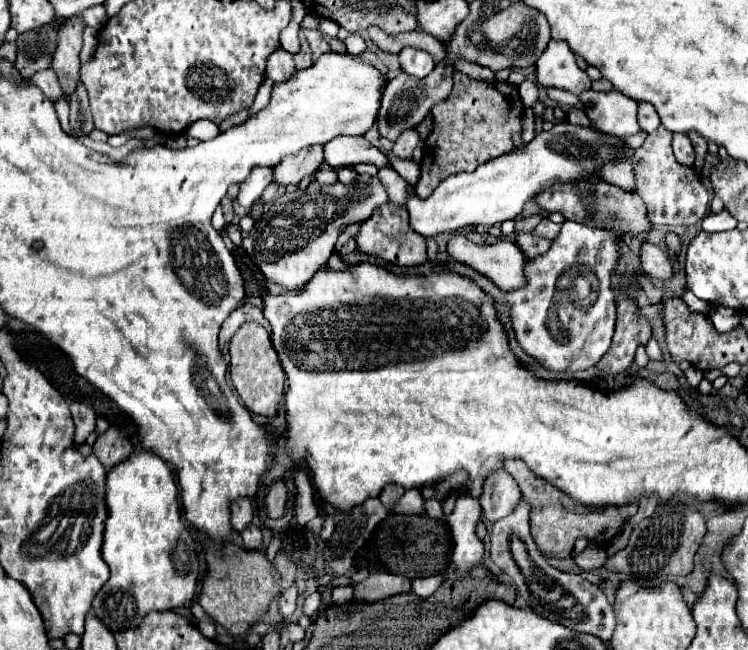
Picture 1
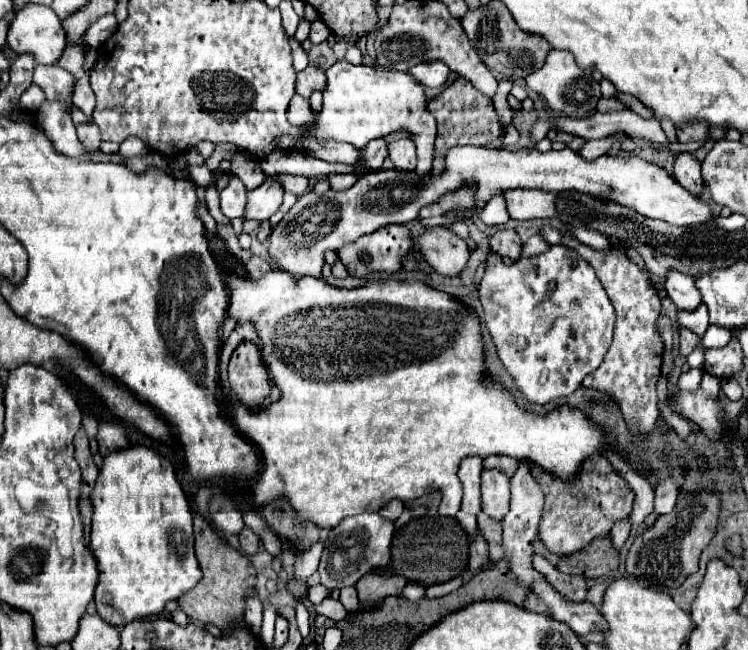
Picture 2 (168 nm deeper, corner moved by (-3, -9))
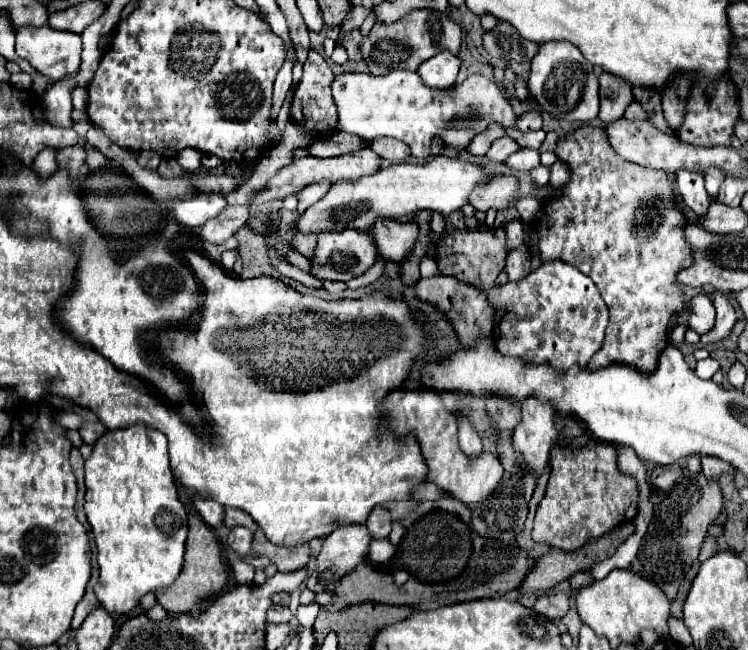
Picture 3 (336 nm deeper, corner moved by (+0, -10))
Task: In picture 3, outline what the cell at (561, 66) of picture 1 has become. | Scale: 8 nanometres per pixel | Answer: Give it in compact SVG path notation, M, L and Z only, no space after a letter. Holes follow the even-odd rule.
M552 41L540 45L536 59L532 59L528 89L532 89L532 95L540 105L540 109L550 113L558 121L582 125L598 117L600 97L598 97L598 79L592 71L592 63L588 63L580 53L580 49L568 41Z

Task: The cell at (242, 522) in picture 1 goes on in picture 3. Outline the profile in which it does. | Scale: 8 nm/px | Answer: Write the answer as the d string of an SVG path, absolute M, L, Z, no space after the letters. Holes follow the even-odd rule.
M196 499L194 507L210 527L216 529L216 527L224 525L224 507L220 503L216 503L212 499Z

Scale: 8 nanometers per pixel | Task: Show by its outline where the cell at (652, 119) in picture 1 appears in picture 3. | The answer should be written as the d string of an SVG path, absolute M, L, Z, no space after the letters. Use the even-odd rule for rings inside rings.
M500 137L500 139L496 139L494 143L492 143L492 147L490 147L490 151L486 153L492 161L500 161L500 163L504 163L512 153L518 153L522 147L518 145L518 143L514 143L514 139L512 137Z

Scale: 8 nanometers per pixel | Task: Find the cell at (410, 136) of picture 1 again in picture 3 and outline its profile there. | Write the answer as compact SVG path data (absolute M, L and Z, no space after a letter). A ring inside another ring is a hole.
M390 137L374 139L370 147L388 163L402 163L402 161L410 159L408 145L404 141L398 141L398 139L390 139Z

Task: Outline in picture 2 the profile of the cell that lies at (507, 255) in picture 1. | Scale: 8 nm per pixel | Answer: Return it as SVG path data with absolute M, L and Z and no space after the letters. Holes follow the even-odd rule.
M443 226L425 228L425 232L413 238L413 250L439 274L457 276L467 268L469 250L463 238Z

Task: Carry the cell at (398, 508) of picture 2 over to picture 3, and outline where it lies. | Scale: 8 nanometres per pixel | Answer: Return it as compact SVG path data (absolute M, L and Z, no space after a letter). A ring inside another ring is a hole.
M374 507L368 521L366 521L366 527L372 531L372 537L374 539L380 539L380 537L388 537L390 535L390 529L392 529L392 515L388 509L384 507Z

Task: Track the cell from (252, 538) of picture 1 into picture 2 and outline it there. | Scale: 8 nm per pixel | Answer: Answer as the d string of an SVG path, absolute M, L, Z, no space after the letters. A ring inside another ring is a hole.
M243 528L243 530L239 532L239 544L241 544L241 550L251 556L251 554L255 554L257 548L259 548L259 538L257 538L249 528Z

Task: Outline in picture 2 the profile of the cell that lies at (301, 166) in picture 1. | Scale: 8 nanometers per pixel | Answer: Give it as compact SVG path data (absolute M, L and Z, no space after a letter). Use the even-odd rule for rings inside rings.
M267 178L263 186L251 190L247 194L247 210L245 210L245 220L267 220L271 218L281 202L283 202L283 188L279 186L277 180Z

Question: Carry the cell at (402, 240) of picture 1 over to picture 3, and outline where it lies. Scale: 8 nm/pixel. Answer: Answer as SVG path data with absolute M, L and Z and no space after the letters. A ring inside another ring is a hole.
M352 229L324 231L318 235L316 253L310 259L312 261L312 275L316 275L320 279L324 277L324 279L336 279L336 281L348 283L350 279L364 275L374 265L376 257L378 257L378 249L376 249L374 237L370 233L352 231Z

